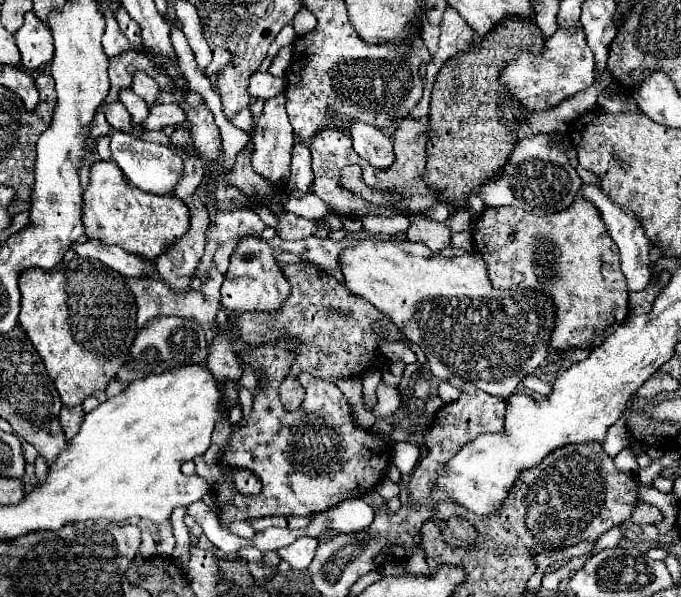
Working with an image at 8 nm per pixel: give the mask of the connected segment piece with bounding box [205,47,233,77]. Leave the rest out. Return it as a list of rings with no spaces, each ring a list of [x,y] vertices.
[[[213,47],[213,61],[209,63],[209,67],[205,69],[205,75],[207,77],[215,77],[227,63],[231,63],[231,53],[225,51],[225,49],[219,49],[219,47]]]

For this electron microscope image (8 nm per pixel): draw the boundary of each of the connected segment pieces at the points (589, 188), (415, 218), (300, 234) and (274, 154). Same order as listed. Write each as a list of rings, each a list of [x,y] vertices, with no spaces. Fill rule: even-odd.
[[[583,183],[581,189],[579,189],[579,195],[585,201],[591,201],[599,209],[599,215],[601,215],[603,223],[607,225],[609,235],[613,237],[615,245],[619,247],[619,253],[621,253],[621,269],[623,269],[623,275],[627,279],[629,291],[643,291],[647,287],[649,279],[651,279],[651,271],[649,271],[649,249],[651,249],[651,243],[645,237],[645,231],[643,231],[641,221],[637,219],[635,213],[631,213],[631,209],[623,209],[623,205],[613,203],[607,197],[607,193],[601,191],[601,187],[597,183]]]
[[[411,215],[409,241],[423,241],[431,251],[441,251],[449,247],[451,231],[445,223],[435,223],[421,215]]]
[[[269,205],[269,207],[275,213],[281,213],[281,217],[279,217],[279,229],[277,229],[277,235],[281,239],[291,239],[291,241],[305,239],[305,237],[315,235],[315,231],[319,229],[318,222],[297,217],[293,213],[287,213],[287,211],[283,211],[281,205]]]
[[[285,91],[265,101],[263,113],[257,121],[257,127],[253,131],[253,143],[255,151],[251,157],[251,165],[255,171],[271,179],[273,183],[285,183],[289,179],[289,161],[291,161],[291,149],[293,149],[293,129],[289,125],[287,113],[285,113]]]

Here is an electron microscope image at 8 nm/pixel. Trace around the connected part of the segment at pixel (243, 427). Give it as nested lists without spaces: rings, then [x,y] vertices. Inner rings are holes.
[[[279,341],[275,345],[259,345],[249,351],[239,353],[243,361],[247,361],[257,375],[261,371],[267,375],[267,389],[265,391],[255,391],[253,395],[253,411],[247,419],[241,419],[235,425],[235,431],[231,435],[229,447],[225,449],[221,463],[227,467],[251,469],[263,483],[263,489],[257,497],[248,497],[235,491],[231,479],[222,477],[218,480],[221,484],[213,489],[215,504],[219,508],[221,523],[232,521],[246,521],[249,517],[265,517],[265,515],[315,515],[321,511],[327,511],[329,507],[335,507],[337,503],[353,497],[363,497],[369,489],[373,489],[381,479],[383,473],[389,465],[391,457],[391,447],[379,441],[375,435],[371,435],[365,429],[357,429],[351,417],[349,403],[345,395],[339,391],[335,383],[321,381],[317,377],[311,377],[309,373],[299,373],[299,381],[305,389],[305,401],[303,407],[295,413],[289,413],[283,409],[283,403],[279,401],[279,385],[287,377],[289,367],[293,363],[293,353],[291,353],[293,341]]]

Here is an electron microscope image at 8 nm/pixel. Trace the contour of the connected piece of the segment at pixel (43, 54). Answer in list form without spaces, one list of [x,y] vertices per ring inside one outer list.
[[[33,11],[25,15],[25,23],[15,33],[15,39],[21,51],[21,63],[27,69],[37,69],[53,59],[51,31],[35,17]]]

